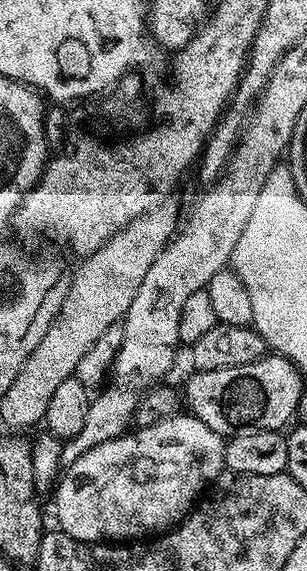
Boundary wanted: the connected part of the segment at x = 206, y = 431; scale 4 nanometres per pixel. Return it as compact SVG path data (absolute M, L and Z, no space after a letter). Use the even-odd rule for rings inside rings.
M191 413L172 415L149 427L94 445L84 456L64 467L55 484L59 530L83 543L99 543L140 541L175 527L193 510L194 504L209 490L210 485L216 482L221 471L225 470L224 445L225 440L218 433Z

